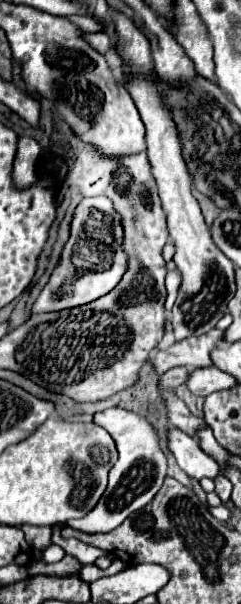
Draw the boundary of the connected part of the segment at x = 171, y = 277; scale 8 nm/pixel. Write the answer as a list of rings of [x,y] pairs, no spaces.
[[[170,271],[166,275],[165,286],[168,289],[168,297],[166,297],[166,303],[164,303],[166,317],[170,318],[172,311],[172,303],[176,299],[176,293],[178,293],[178,285],[180,285],[180,277],[178,277],[178,271]]]

